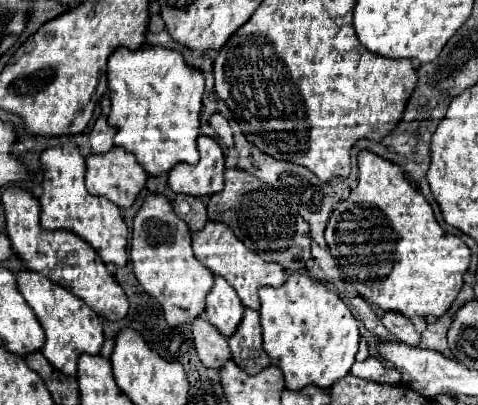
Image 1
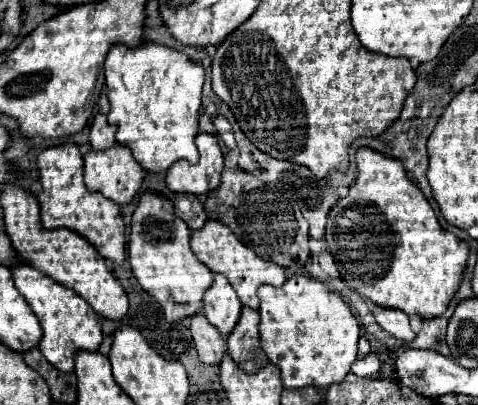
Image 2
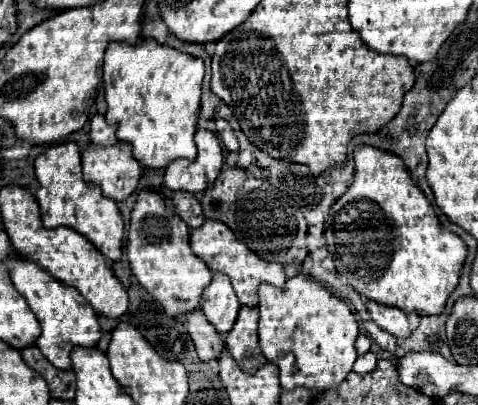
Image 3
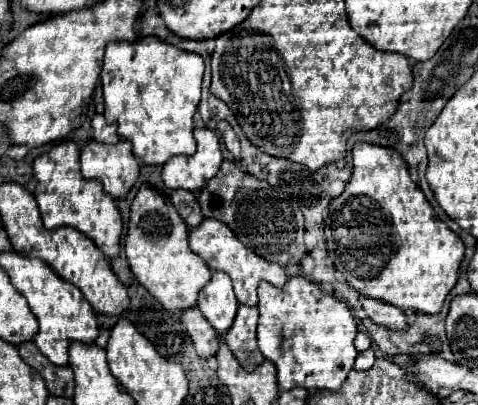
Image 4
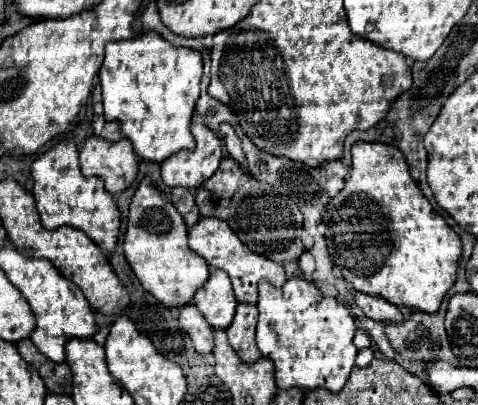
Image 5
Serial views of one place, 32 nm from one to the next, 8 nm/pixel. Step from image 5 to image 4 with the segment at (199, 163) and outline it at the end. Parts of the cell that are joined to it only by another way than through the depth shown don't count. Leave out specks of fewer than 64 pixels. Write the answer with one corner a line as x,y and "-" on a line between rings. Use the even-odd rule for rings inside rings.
196,128
198,150
194,156
174,156
168,164
162,166
164,184
172,190
184,188
196,192
216,176
222,164
222,150
216,132
208,128

